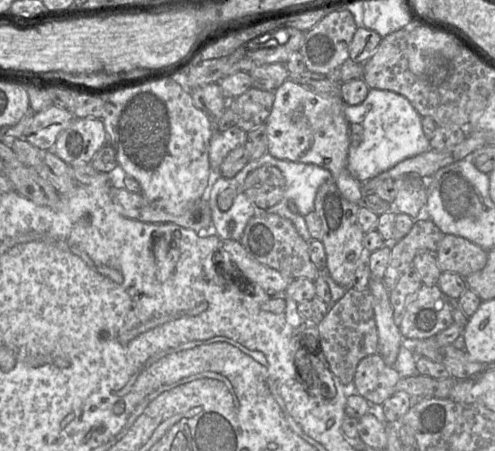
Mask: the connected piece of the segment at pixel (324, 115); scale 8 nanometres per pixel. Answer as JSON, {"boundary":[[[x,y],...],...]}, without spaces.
{"boundary":[[[290,78],[274,94],[273,106],[265,122],[268,153],[280,160],[314,164],[328,170],[341,194],[350,202],[362,204],[362,183],[347,170],[350,138],[344,114],[346,104],[341,96],[316,94]]]}

